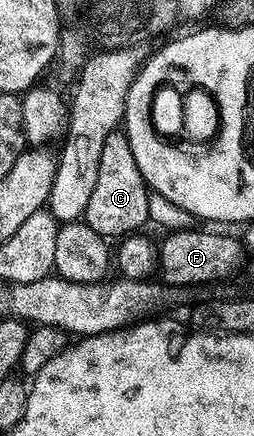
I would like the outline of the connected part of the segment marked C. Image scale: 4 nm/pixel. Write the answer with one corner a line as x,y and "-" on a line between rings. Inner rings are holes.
115,129
108,133
104,141
104,153
100,153
100,173
96,173
96,185
92,188
92,197
88,197
84,222
104,237
121,237
141,232
145,228
142,226
147,226
149,220
151,194
136,165
136,159
132,157
125,130

